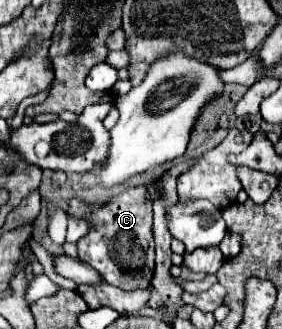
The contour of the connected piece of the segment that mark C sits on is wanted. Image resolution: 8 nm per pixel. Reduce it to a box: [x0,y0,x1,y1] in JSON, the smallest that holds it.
[69,185,153,291]

